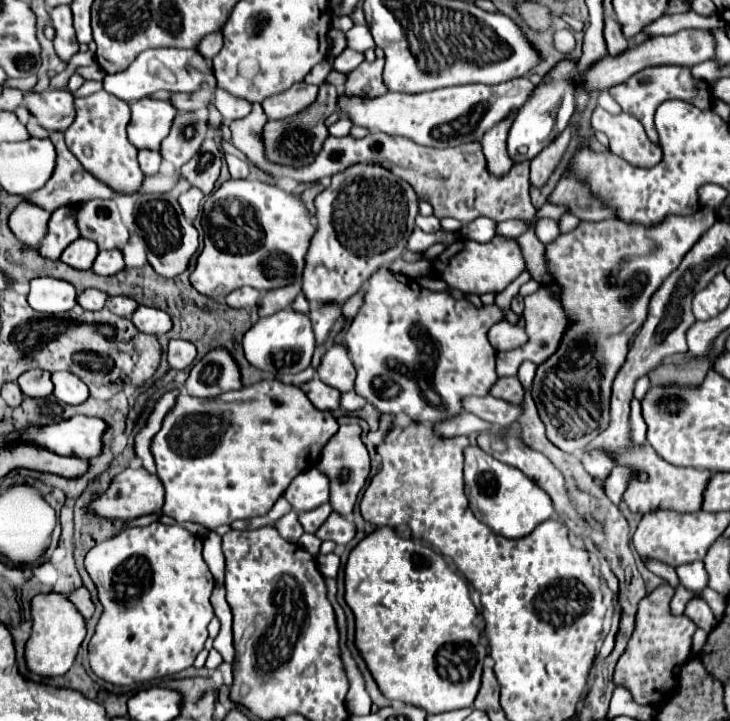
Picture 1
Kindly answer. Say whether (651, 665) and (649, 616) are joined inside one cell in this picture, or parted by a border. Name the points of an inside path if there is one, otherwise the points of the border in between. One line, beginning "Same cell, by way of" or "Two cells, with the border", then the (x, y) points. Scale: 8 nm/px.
Same cell, by way of (672, 642)

